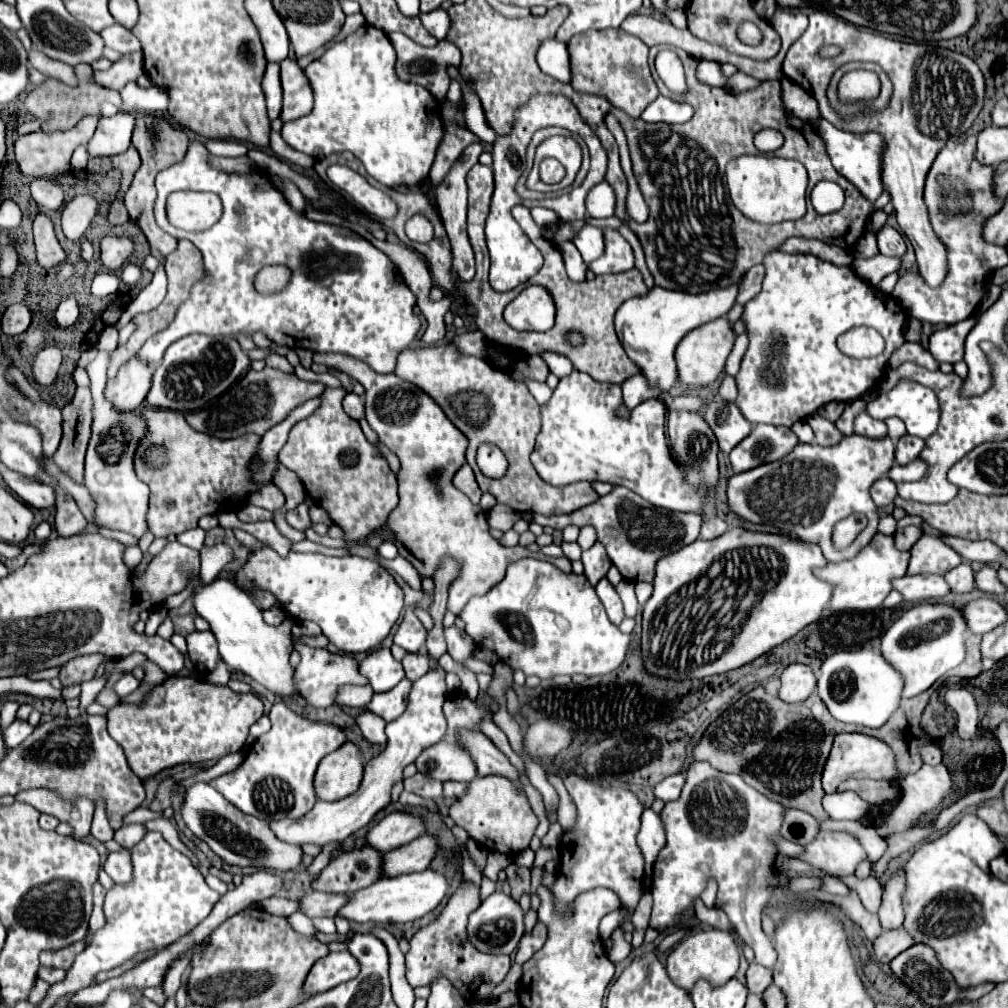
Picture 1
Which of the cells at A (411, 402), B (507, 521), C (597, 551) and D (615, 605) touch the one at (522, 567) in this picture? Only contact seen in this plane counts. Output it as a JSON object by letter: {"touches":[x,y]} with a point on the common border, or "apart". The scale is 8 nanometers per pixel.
{"A":{"touches":[494,584]},"B":"apart","C":{"touches":[588,581]},"D":{"touches":[604,607]}}

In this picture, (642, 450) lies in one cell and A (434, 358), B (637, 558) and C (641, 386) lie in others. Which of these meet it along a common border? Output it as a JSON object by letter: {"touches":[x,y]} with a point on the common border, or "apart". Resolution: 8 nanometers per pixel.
{"A":{"touches":[534,466]},"B":{"touches":[638,495]},"C":{"touches":[643,401]}}

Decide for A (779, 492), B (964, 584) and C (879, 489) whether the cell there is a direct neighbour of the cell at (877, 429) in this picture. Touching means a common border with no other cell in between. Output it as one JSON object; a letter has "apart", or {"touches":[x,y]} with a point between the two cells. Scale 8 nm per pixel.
{"A":{"touches":[869,437]},"B":"apart","C":"apart"}

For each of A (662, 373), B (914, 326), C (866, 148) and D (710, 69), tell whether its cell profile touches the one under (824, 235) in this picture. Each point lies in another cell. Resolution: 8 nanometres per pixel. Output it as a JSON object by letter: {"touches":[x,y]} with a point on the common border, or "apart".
{"A":{"touches":[695,293]},"B":"apart","C":{"touches":[835,169]},"D":{"touches":[702,82]}}

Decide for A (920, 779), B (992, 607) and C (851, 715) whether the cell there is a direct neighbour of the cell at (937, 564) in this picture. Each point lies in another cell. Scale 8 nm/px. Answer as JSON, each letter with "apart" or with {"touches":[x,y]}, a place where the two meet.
{"A":"apart","B":"apart","C":"apart"}

